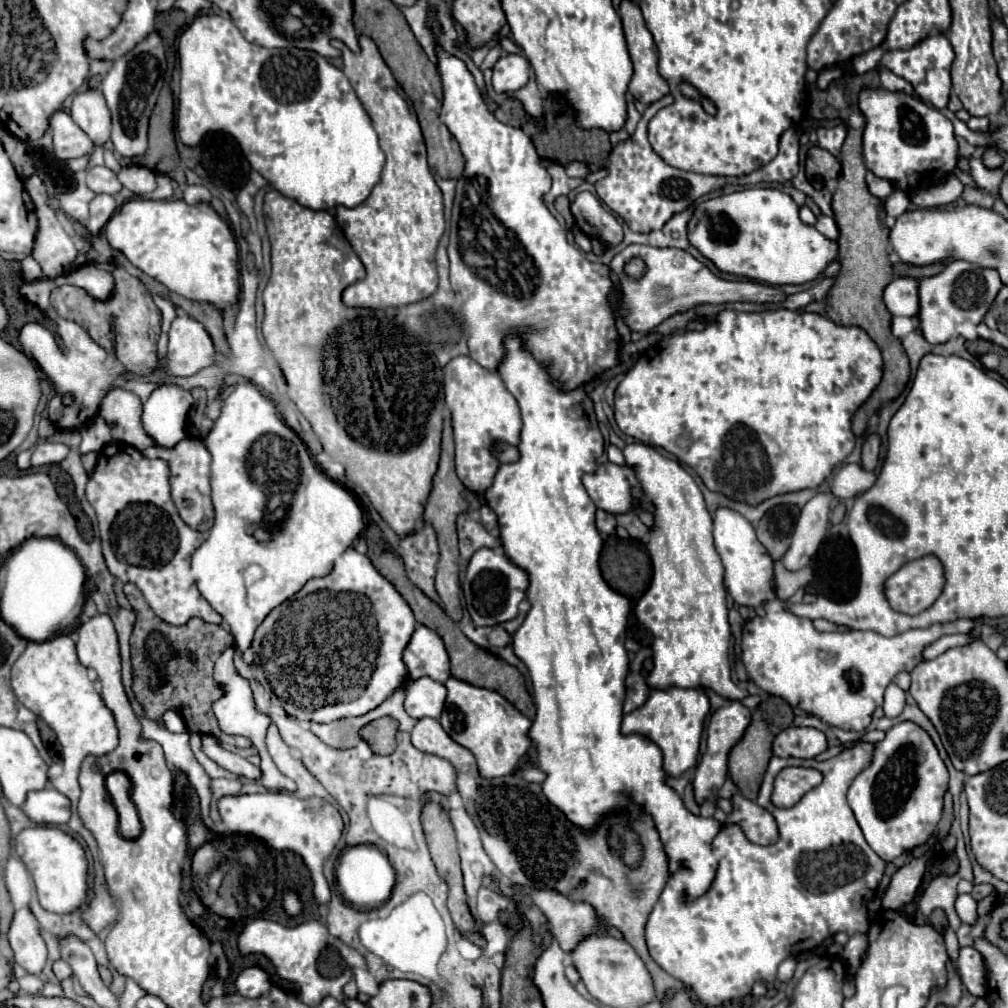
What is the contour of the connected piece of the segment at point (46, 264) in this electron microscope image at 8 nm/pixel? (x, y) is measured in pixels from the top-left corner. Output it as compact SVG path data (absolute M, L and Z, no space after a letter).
M38 176L28 178L26 190L34 200L36 216L38 216L38 232L36 232L32 256L48 278L60 276L64 268L68 268L76 260L78 256L76 244L58 222L54 208L48 206L42 180Z

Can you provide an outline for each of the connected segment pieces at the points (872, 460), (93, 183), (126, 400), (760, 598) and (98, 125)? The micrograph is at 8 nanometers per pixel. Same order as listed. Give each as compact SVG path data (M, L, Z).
M876 434L868 436L862 446L862 468L874 470L878 464L878 452L880 452L880 438Z
M106 166L90 168L86 180L88 180L88 188L94 190L96 194L110 194L110 196L114 196L114 194L118 194L122 190L122 184L120 184L118 176L112 170L108 170Z
M112 388L100 402L100 416L108 422L114 442L124 442L136 450L152 446L152 438L140 426L142 402L136 394L124 388Z
M718 508L712 514L712 520L714 520L714 544L724 564L724 584L734 602L740 606L760 608L764 606L764 602L776 598L772 558L766 554L766 548L758 542L752 524L746 522L738 512L728 508Z
M86 90L76 94L70 114L96 146L102 146L110 138L110 114L100 90Z

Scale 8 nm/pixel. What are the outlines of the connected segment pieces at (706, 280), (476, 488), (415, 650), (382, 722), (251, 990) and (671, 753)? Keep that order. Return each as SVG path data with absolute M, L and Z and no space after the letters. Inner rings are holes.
M630 244L622 252L618 252L610 262L612 272L620 276L620 310L618 314L626 320L626 324L636 332L650 332L666 318L678 312L692 310L700 304L726 304L726 302L782 302L784 294L778 288L762 286L746 280L724 280L712 274L702 262L692 258L686 250L672 248L656 248L644 244ZM632 256L640 256L646 262L646 274L642 280L630 280L624 274L624 262Z
M456 356L444 366L444 394L446 406L452 412L454 440L456 440L456 472L464 486L472 492L482 494L498 470L498 460L490 452L494 440L518 444L522 428L520 408L516 398L506 390L500 376L484 370L470 356Z
M418 624L404 650L404 664L410 678L430 676L438 682L446 682L450 678L450 662L442 638L422 624Z
M378 718L362 728L362 738L374 754L392 754L396 748L398 724L392 718Z
M246 968L236 978L236 990L246 998L258 998L270 990L268 974L262 968Z
M654 688L644 706L626 714L622 720L622 732L636 732L652 742L656 742L664 754L664 770L670 776L680 776L688 768L696 766L698 760L698 744L702 736L704 718L710 712L710 698L702 688Z

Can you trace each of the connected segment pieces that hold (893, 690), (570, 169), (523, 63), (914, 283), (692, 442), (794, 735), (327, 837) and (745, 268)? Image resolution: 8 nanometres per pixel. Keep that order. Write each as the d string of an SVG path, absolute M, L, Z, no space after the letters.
M894 682L886 688L886 696L884 696L884 714L888 718L896 718L900 716L900 710L904 710L906 706L906 692L902 688L898 688Z
M570 162L566 166L566 174L572 178L586 178L588 176L588 164L584 162Z
M506 54L494 64L492 84L496 92L516 92L530 78L530 62L522 54Z
M894 278L884 290L884 302L892 316L916 316L918 314L918 280Z
M724 310L716 318L714 324L710 324L702 332L686 332L686 334L672 334L668 336L668 350L666 350L666 338L656 352L646 352L624 376L616 390L614 398L614 416L618 428L644 442L652 444L656 448L664 448L666 452L674 454L682 464L690 466L706 484L710 492L720 492L736 502L744 502L750 506L758 506L768 498L774 498L778 494L798 492L806 488L818 488L832 470L842 464L842 460L854 450L854 432L852 432L852 416L856 410L870 398L870 394L876 390L882 378L882 354L874 340L856 326L838 326L832 320L810 314L810 312L794 312L794 310L774 310L774 312L734 312Z
M786 728L774 740L774 756L780 758L814 758L826 750L826 736L816 728Z
M286 792L236 794L236 796L222 796L218 800L218 812L228 832L256 836L264 840L264 843L272 849L288 848L298 852L304 858L304 864L310 866L312 880L316 884L316 902L326 904L330 902L330 886L322 874L322 866L326 858L332 854L334 846L338 844L344 830L344 822L340 812L332 804L324 802L322 806L324 808L320 808L320 812L314 812L306 800L300 800L294 794L286 794Z
M750 188L742 192L734 192L728 196L712 198L702 202L694 216L688 222L688 240L708 258L716 264L718 270L746 276L758 282L782 286L782 284L806 284L820 276L820 272L836 258L838 244L834 240L828 240L822 236L814 226L802 224L798 218L798 206L796 202L776 190L776 188Z

